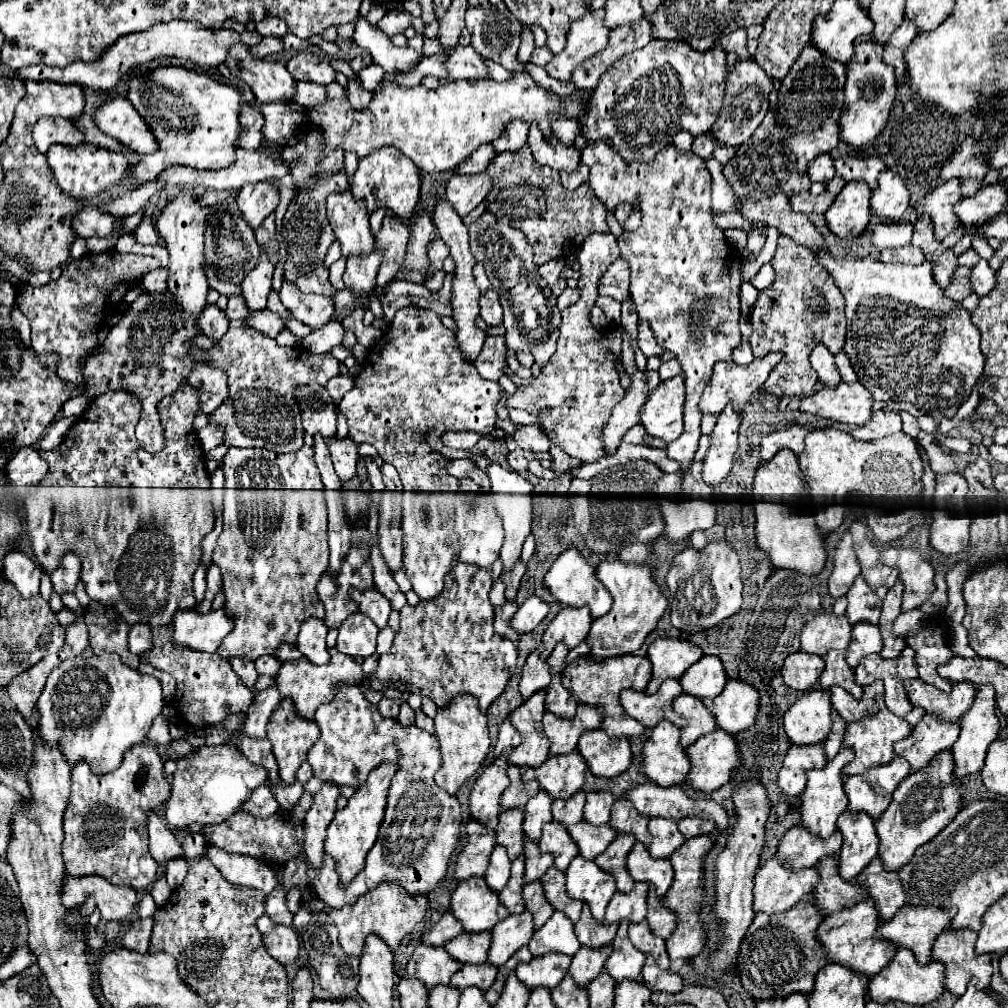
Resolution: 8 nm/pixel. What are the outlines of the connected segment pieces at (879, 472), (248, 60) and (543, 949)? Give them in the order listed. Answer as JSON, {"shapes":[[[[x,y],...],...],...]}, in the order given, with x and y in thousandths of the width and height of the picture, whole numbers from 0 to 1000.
{"shapes":[[[[811,425],[799,435],[793,460],[805,484],[805,492],[834,494],[850,488],[862,494],[910,494],[916,488],[916,466],[912,437],[898,429],[878,433],[878,437],[848,437],[830,425]]],[[[233,44],[229,48],[225,62],[223,62],[233,75],[243,79],[243,83],[255,95],[255,101],[281,101],[287,103],[295,95],[295,87],[291,75],[283,67],[281,62],[267,62],[255,60],[247,54],[243,44]]],[[[551,905],[537,919],[537,923],[531,923],[525,935],[525,942],[529,944],[529,948],[539,948],[543,944],[559,944],[568,948],[574,942],[574,938],[576,937],[572,933],[570,919],[559,905]]]]}

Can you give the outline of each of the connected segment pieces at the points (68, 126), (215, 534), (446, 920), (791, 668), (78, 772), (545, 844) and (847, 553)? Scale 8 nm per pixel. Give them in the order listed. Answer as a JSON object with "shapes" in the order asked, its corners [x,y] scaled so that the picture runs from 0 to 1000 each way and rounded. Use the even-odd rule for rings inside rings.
{"shapes":[[[[41,117],[33,127],[33,139],[39,151],[47,153],[49,145],[59,143],[82,143],[82,131],[66,117]]],[[[220,508],[213,515],[213,522],[209,529],[207,529],[200,537],[200,558],[203,560],[210,560],[210,550],[214,543],[217,531],[221,526],[221,512]]],[[[441,905],[441,909],[432,917],[432,921],[420,929],[420,935],[430,937],[430,938],[439,938],[443,933],[451,931],[453,927],[457,927],[457,917],[449,913],[447,905]]],[[[789,647],[779,653],[777,659],[777,675],[783,683],[787,685],[803,685],[818,665],[816,653],[799,649],[799,647]]],[[[136,738],[124,746],[124,752],[114,766],[94,770],[94,768],[90,768],[86,756],[78,756],[72,762],[70,790],[68,790],[64,810],[63,810],[63,821],[64,821],[63,855],[64,855],[66,867],[70,867],[70,869],[98,867],[98,869],[104,869],[112,877],[128,877],[134,883],[142,883],[154,875],[154,865],[156,865],[158,857],[148,849],[148,841],[146,841],[146,806],[148,806],[150,798],[154,798],[154,802],[156,802],[170,788],[170,780],[164,772],[162,758],[156,758],[156,750],[158,748],[156,748],[154,740]],[[108,821],[112,821],[114,825],[108,827]]],[[[549,815],[541,817],[539,829],[535,833],[535,841],[537,845],[547,845],[551,849],[551,859],[555,863],[563,863],[566,851],[574,847],[563,821],[557,821],[555,817],[549,817]]],[[[838,528],[828,546],[828,562],[826,569],[822,571],[822,589],[826,593],[838,591],[852,569],[854,562],[850,560],[850,550],[846,548],[846,534],[842,532],[842,528]]]]}

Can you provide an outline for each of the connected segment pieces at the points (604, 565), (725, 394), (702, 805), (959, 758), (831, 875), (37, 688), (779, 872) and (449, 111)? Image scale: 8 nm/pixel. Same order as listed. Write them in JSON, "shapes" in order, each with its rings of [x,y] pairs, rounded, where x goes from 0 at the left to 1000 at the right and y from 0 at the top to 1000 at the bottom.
{"shapes":[[[[602,554],[592,562],[592,573],[606,587],[610,597],[608,597],[608,603],[600,611],[588,615],[586,619],[586,627],[582,631],[586,639],[586,651],[596,655],[602,651],[628,649],[630,645],[636,643],[642,629],[652,621],[654,613],[658,611],[664,599],[662,591],[650,577],[648,563],[644,562],[644,558],[620,560],[612,554]]],[[[763,349],[763,351],[759,351],[755,357],[749,355],[749,357],[747,357],[745,361],[741,361],[741,363],[733,363],[733,361],[729,361],[729,359],[711,359],[709,365],[707,365],[707,373],[705,373],[703,381],[701,381],[699,387],[697,387],[693,407],[695,407],[697,411],[709,411],[709,413],[711,413],[711,411],[715,411],[717,405],[725,399],[725,401],[729,403],[729,407],[735,409],[735,407],[737,407],[737,401],[745,395],[745,391],[747,391],[749,387],[755,387],[755,381],[759,381],[763,369],[767,367],[767,363],[769,363],[771,359],[775,359],[775,355],[777,355],[777,353],[775,353],[773,349]]],[[[640,776],[622,786],[620,792],[624,792],[636,808],[646,812],[658,810],[676,813],[682,810],[689,810],[689,806],[693,806],[693,810],[705,812],[711,817],[713,825],[721,823],[723,819],[723,808],[715,798],[711,798],[705,792],[686,792],[674,780],[656,782],[648,776]]],[[[985,681],[971,683],[963,704],[959,704],[957,710],[953,710],[953,728],[951,728],[951,734],[945,738],[947,770],[949,772],[957,772],[959,768],[971,766],[975,762],[979,742],[991,730],[991,722],[993,722],[993,718],[989,712],[989,698],[987,698],[987,690],[985,690]]],[[[818,849],[811,863],[814,873],[809,881],[809,897],[814,907],[844,901],[850,895],[862,891],[858,889],[858,881],[850,881],[848,875],[834,873],[834,869],[830,869],[830,849]]],[[[43,653],[33,663],[23,667],[21,671],[17,671],[13,675],[13,679],[9,679],[9,683],[7,683],[15,704],[21,706],[21,710],[25,710],[25,714],[29,714],[29,710],[33,710],[35,696],[45,681],[45,675],[47,675],[45,661],[47,661],[47,653]]],[[[767,849],[749,865],[747,903],[757,903],[761,907],[779,905],[789,899],[793,891],[807,885],[811,873],[813,869],[809,861],[779,861],[779,857]]],[[[513,69],[501,81],[493,81],[489,77],[449,79],[436,83],[432,89],[422,87],[420,83],[410,87],[384,83],[372,89],[364,109],[352,109],[348,107],[342,89],[330,81],[324,85],[324,101],[320,105],[313,105],[307,113],[307,123],[320,129],[324,147],[338,145],[340,149],[354,151],[356,155],[366,155],[380,145],[392,145],[406,155],[418,171],[434,173],[451,169],[477,143],[485,143],[495,137],[501,125],[511,117],[517,117],[523,123],[531,121],[541,135],[549,135],[549,113],[574,117],[578,107],[584,103],[576,91],[578,89],[570,87],[568,93],[555,95],[547,87],[533,83],[523,69]]]]}

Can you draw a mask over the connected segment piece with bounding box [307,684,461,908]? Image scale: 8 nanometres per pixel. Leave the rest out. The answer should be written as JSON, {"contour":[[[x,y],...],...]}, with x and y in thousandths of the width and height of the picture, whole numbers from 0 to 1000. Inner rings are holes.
{"contour":[[[336,679],[332,683],[332,692],[326,698],[314,702],[313,716],[318,724],[318,730],[307,744],[305,756],[309,758],[314,772],[356,782],[370,760],[392,756],[396,764],[388,774],[382,812],[376,831],[364,847],[362,861],[348,873],[344,881],[336,881],[332,879],[330,853],[322,849],[322,859],[316,863],[316,867],[307,861],[307,879],[328,901],[338,901],[352,895],[354,889],[376,879],[378,873],[398,877],[410,889],[432,883],[443,867],[447,847],[455,839],[457,819],[455,794],[438,784],[430,774],[430,768],[438,760],[434,732],[414,720],[398,720],[394,714],[378,710],[374,700],[368,698],[350,679]]]}

